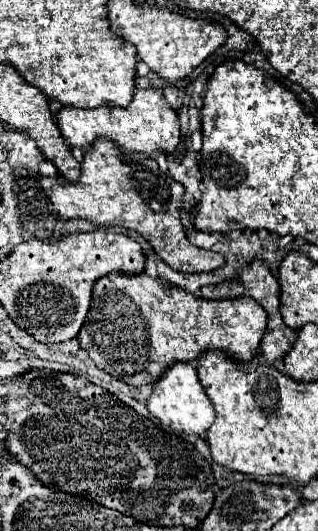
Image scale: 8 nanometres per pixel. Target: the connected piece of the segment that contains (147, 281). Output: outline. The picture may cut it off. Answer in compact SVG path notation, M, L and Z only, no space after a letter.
M107 273L97 279L93 287L91 309L85 317L85 323L77 335L81 347L89 353L95 365L109 375L131 383L135 387L153 383L161 377L161 373L173 365L175 361L195 361L205 349L223 349L239 359L239 363L247 363L253 359L253 351L265 333L267 313L265 309L251 297L235 297L235 299L203 299L201 295L193 295L185 289L171 287L163 279L151 279L143 273Z

